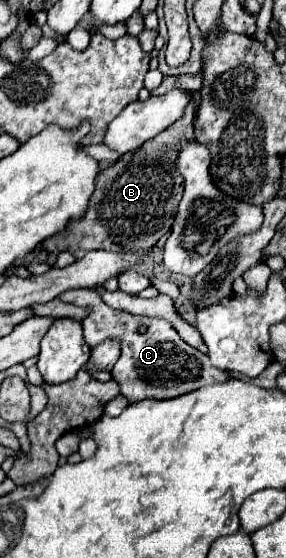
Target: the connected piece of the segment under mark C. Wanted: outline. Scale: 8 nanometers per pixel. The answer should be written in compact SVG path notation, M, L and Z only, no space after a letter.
M88 288L64 292L60 300L90 308L90 314L84 318L84 340L90 348L96 348L100 342L110 338L120 342L122 354L116 366L112 368L112 378L118 382L120 394L126 396L130 402L138 402L146 398L154 398L154 400L176 398L192 390L198 390L202 386L230 378L228 372L214 368L206 354L188 346L178 336L174 326L164 318L148 318L122 310L112 310L108 304L104 304L104 300L96 290L88 290Z

